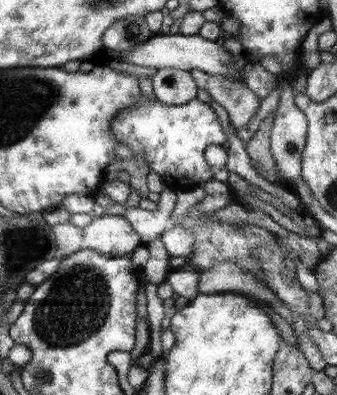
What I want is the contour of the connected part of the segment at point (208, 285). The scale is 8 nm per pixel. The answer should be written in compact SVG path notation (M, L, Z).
M217 264L216 267L209 268L208 271L203 270L200 272L198 278L198 294L217 294L226 292L250 294L251 296L255 296L255 298L259 298L259 300L265 300L276 313L288 321L293 328L294 334L297 333L294 328L295 325L292 311L285 306L285 303L279 299L271 289L268 289L261 281L258 281L253 275L249 274L249 272L245 272L241 266L237 266L237 264Z

